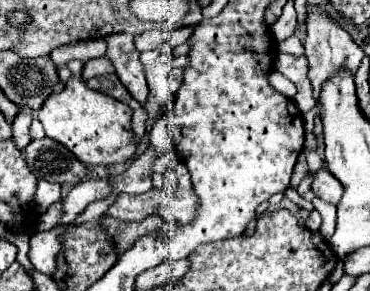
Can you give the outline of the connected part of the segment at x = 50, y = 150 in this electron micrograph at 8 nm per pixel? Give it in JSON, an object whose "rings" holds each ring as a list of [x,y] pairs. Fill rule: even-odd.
{"rings":[[[50,137],[32,141],[24,149],[24,159],[28,169],[44,181],[76,185],[86,179],[86,165]]]}

